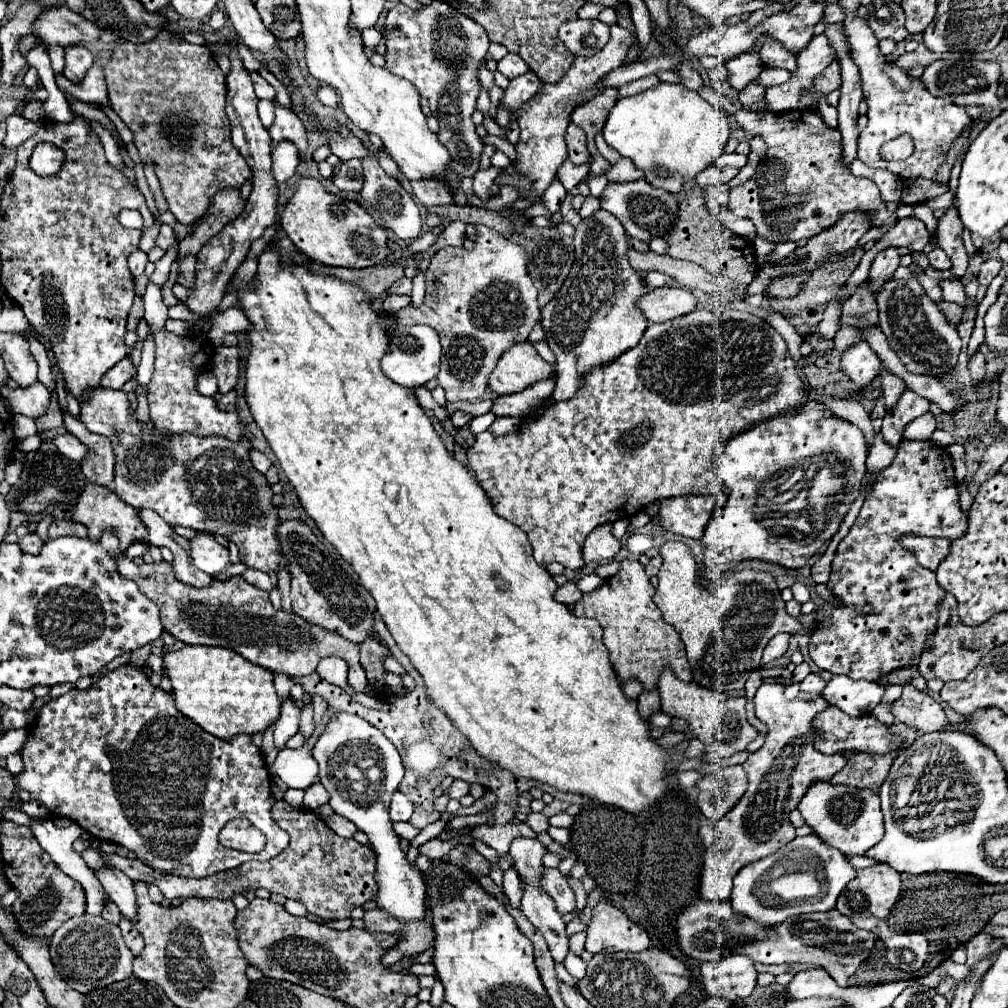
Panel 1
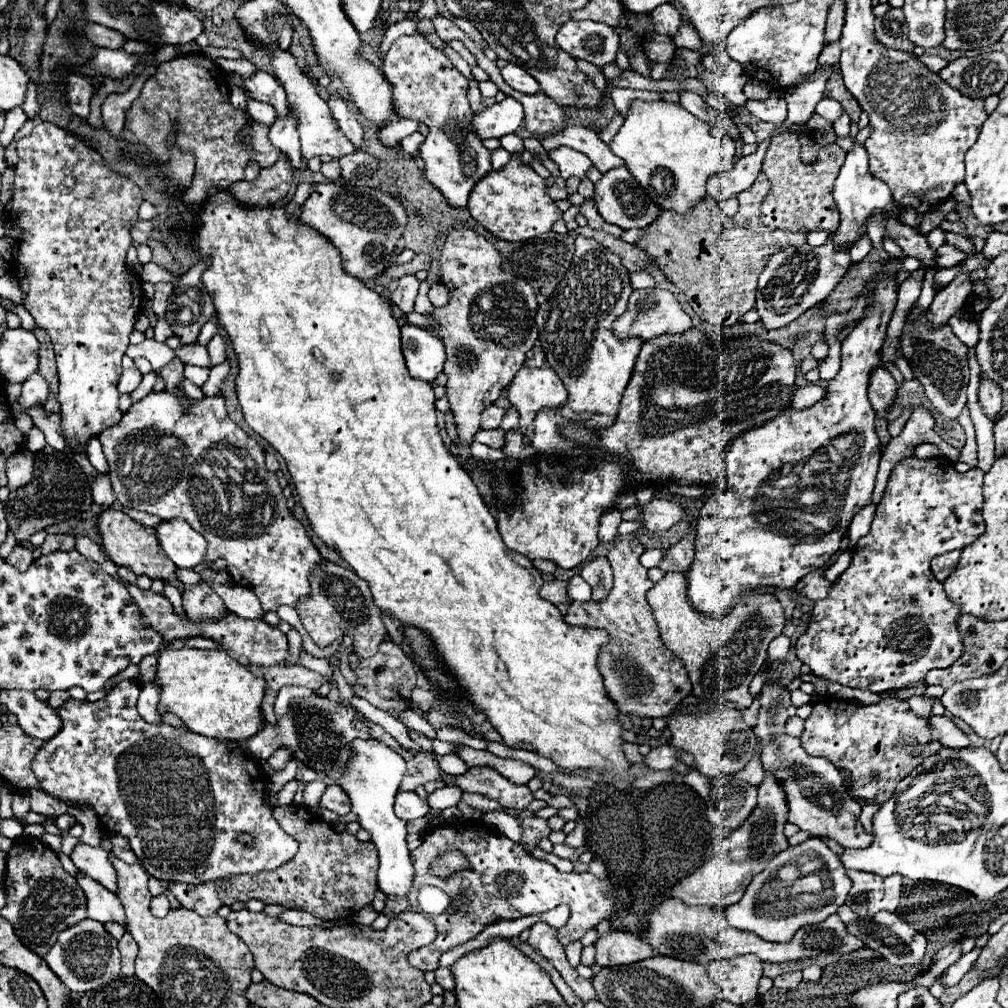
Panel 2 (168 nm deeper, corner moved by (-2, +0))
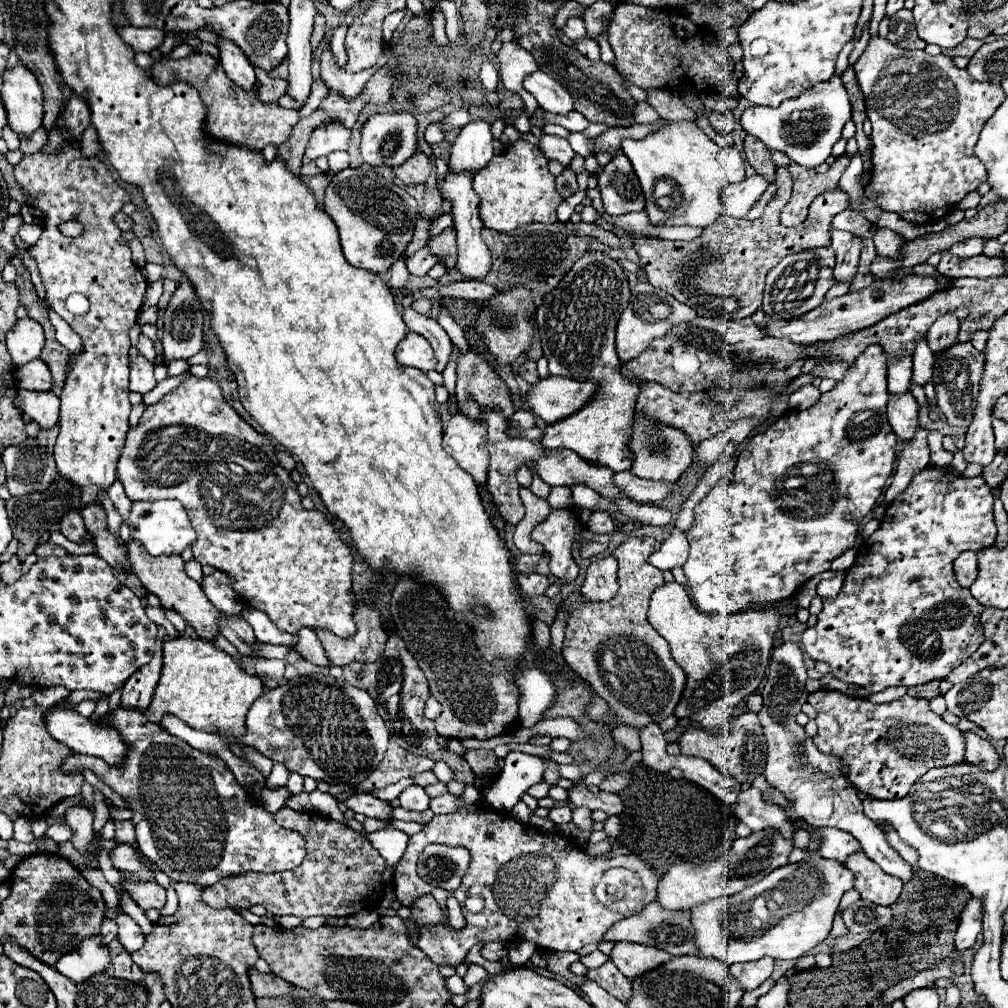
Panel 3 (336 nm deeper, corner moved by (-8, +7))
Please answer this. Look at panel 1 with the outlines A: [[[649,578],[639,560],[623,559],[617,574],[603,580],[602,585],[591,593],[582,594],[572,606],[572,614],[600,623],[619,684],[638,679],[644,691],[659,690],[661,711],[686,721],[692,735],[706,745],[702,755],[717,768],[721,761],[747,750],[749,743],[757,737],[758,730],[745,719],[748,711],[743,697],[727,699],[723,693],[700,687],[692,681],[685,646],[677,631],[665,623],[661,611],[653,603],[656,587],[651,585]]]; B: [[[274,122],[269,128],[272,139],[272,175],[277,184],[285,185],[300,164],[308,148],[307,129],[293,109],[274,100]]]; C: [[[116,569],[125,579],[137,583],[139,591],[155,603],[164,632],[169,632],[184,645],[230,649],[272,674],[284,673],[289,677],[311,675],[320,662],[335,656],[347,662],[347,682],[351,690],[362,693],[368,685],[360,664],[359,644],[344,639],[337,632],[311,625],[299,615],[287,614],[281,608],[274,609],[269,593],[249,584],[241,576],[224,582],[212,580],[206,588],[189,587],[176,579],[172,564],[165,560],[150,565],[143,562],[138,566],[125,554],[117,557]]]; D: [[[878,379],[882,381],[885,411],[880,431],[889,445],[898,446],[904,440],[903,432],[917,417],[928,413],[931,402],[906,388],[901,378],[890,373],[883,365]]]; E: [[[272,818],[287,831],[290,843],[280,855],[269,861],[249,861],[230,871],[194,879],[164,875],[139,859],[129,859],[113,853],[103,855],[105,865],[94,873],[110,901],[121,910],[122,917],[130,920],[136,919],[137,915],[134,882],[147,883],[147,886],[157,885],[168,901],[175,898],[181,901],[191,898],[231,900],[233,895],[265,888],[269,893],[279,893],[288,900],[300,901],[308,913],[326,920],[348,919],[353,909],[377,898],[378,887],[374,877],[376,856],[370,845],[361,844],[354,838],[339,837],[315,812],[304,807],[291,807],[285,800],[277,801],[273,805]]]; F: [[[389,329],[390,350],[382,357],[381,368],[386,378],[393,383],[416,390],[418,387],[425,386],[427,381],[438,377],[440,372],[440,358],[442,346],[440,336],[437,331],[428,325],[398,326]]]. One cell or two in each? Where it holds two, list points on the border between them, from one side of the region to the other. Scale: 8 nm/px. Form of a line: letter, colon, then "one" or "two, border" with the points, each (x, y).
A: two, border (691, 681), (685, 682), (680, 680), (668, 668), (665, 668), (657, 680), (658, 689)
B: two, border (272, 146), (282, 140), (290, 141), (298, 150), (300, 156)
C: one
D: two, border (906, 388), (897, 401), (888, 412)
E: two, border (105, 862), (121, 870), (134, 881)
F: one

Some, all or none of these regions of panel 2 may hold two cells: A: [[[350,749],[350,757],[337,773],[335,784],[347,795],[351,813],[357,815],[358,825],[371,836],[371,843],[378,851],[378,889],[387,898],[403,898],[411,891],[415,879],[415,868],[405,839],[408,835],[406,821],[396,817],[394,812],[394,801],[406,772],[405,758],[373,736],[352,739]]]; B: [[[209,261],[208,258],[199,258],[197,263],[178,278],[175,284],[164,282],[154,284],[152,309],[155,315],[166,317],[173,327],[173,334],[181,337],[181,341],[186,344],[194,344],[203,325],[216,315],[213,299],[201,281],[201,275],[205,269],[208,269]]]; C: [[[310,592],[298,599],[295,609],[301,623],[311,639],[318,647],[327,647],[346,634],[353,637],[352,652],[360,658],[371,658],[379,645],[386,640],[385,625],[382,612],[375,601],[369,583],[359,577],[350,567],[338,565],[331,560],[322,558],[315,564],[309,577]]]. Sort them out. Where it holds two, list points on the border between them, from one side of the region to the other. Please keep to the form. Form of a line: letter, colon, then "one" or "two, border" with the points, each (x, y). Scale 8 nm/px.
A: one
B: two, border (175, 284), (169, 293), (164, 316)
C: one

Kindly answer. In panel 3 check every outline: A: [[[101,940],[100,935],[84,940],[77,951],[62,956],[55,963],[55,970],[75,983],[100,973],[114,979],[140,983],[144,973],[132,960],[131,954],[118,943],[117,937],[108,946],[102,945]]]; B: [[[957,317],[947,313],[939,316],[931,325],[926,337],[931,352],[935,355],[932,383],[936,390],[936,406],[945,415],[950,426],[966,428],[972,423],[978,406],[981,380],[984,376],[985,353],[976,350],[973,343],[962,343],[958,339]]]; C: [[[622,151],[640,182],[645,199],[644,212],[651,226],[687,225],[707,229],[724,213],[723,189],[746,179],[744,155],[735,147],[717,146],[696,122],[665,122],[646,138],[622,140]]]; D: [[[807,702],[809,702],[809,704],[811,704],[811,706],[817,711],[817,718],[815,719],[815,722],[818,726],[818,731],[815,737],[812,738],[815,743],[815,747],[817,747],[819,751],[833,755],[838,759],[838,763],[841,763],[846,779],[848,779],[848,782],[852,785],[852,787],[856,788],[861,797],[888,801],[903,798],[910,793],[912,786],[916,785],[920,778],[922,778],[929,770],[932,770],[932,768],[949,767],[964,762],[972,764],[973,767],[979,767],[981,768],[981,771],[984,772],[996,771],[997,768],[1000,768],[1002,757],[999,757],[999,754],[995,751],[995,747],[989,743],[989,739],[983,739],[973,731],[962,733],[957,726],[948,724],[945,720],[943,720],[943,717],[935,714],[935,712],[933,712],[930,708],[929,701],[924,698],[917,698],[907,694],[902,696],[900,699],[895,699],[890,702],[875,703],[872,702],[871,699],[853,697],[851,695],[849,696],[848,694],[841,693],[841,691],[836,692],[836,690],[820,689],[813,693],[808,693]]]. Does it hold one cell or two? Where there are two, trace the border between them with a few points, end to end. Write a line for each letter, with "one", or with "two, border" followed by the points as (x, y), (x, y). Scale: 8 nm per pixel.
A: two, border (107, 946), (109, 962), (104, 967), (104, 972)
B: two, border (959, 342), (947, 348), (935, 355)
C: one
D: two, border (964, 733), (965, 747), (966, 761)

